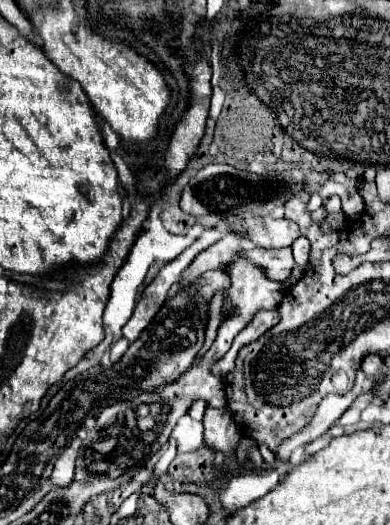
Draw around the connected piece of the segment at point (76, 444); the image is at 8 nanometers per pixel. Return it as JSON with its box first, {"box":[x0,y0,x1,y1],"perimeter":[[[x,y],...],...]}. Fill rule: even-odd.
{"box":[51,439,81,487],"perimeter":[[[75,439],[63,451],[63,455],[59,457],[59,461],[55,461],[55,469],[53,469],[53,475],[51,475],[51,481],[53,481],[55,487],[67,487],[67,485],[71,485],[73,473],[75,473],[75,459],[77,459],[79,447],[81,447],[81,441]]]}

